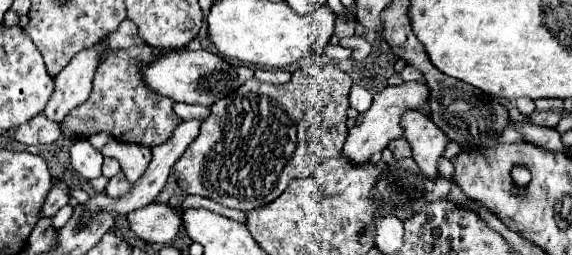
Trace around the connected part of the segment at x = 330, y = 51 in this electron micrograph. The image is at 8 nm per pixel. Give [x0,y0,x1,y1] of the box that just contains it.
[324,46,352,60]

